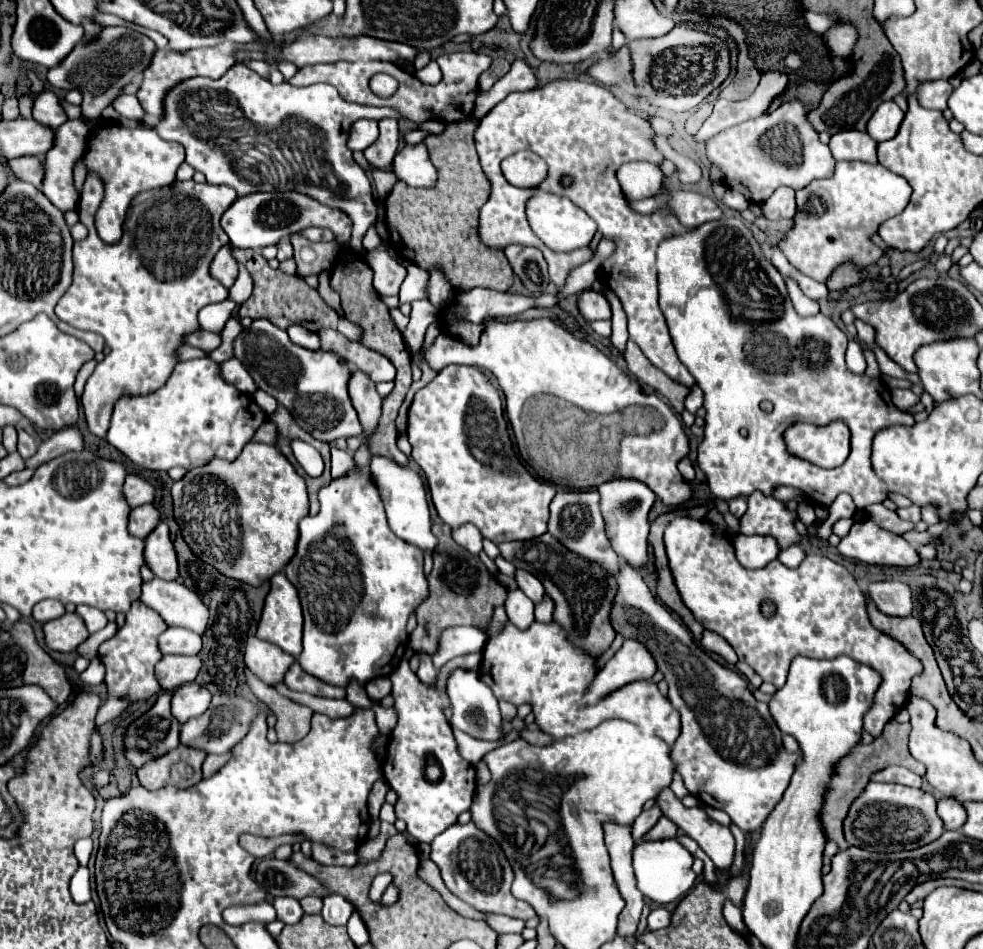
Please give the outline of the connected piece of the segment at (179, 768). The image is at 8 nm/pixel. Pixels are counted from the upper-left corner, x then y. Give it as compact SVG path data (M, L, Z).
M178 745L170 753L162 755L160 759L154 759L146 763L142 769L138 769L138 781L142 787L156 791L166 785L174 785L178 789L188 789L196 785L202 779L202 761L206 753L196 751L184 745Z

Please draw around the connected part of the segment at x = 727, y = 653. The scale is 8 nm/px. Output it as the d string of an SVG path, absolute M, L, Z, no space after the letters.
M704 631L700 643L702 643L702 647L704 647L706 651L712 651L712 653L720 655L720 657L722 657L724 661L728 661L730 665L734 665L734 663L738 661L738 657L736 657L734 649L730 647L730 643L726 643L720 635L714 635L714 631Z

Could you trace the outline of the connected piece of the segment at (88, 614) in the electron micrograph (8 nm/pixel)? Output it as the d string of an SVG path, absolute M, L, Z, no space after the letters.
M78 605L78 607L76 607L76 613L84 619L84 623L86 623L86 627L88 627L90 633L100 631L100 629L106 627L106 623L108 623L102 611L98 611L98 609L94 609L94 607L88 607L88 605Z

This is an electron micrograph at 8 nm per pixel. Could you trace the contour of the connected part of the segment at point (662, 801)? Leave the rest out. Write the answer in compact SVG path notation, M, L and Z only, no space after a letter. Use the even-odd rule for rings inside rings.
M666 787L656 797L662 815L674 821L702 851L714 861L716 869L728 869L734 861L734 837L726 825L710 819L700 807L684 807L680 799Z

